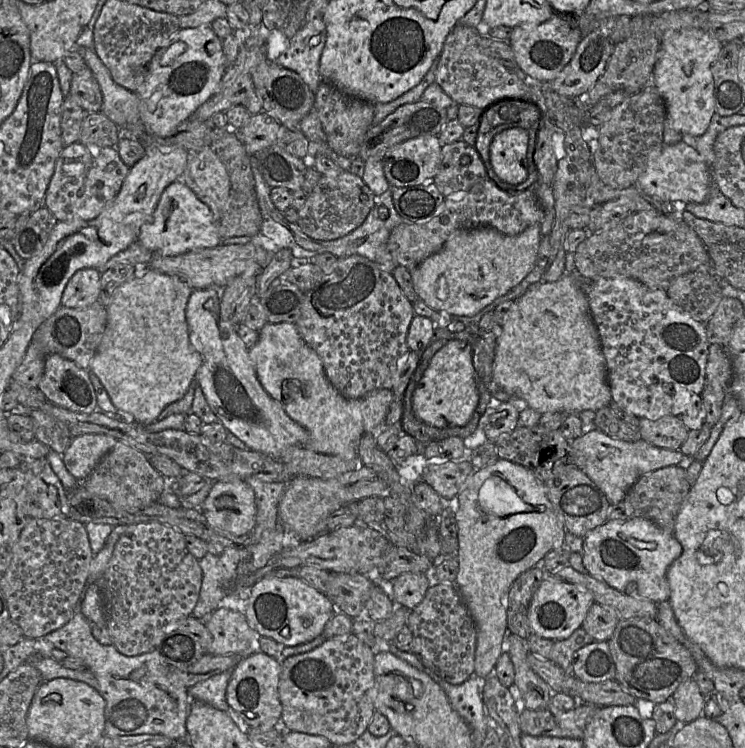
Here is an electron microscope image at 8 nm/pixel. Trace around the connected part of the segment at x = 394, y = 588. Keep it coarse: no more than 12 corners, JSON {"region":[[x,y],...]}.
{"region":[[406,572],[381,587],[397,607],[423,601],[430,573]]}

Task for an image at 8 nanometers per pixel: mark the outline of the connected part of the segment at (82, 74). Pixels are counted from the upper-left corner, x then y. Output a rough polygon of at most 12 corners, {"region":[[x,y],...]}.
{"region":[[89,67],[73,73],[70,94],[87,113],[103,96]]}

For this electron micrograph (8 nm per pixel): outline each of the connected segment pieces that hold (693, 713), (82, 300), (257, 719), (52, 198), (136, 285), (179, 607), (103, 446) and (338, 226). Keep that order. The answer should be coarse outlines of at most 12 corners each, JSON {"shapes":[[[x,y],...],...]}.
{"shapes":[[[693,679],[671,696],[677,721],[703,714],[703,697]],[[96,268],[75,272],[61,306],[76,309],[99,302]],[[263,652],[234,668],[226,701],[249,726],[281,726],[281,664]],[[64,146],[43,206],[90,221],[129,173],[114,147]],[[183,278],[119,286],[88,370],[145,426],[201,365]],[[127,525],[101,589],[112,644],[157,648],[191,616],[185,535]],[[106,434],[76,436],[62,454],[84,481],[116,442]],[[322,175],[296,224],[335,240],[375,206],[362,177]]]}

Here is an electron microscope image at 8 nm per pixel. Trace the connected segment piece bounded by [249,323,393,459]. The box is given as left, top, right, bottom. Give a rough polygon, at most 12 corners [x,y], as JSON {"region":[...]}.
{"region":[[295,323],[249,349],[259,382],[308,433],[302,446],[354,459],[390,389],[357,399],[328,380]]}

